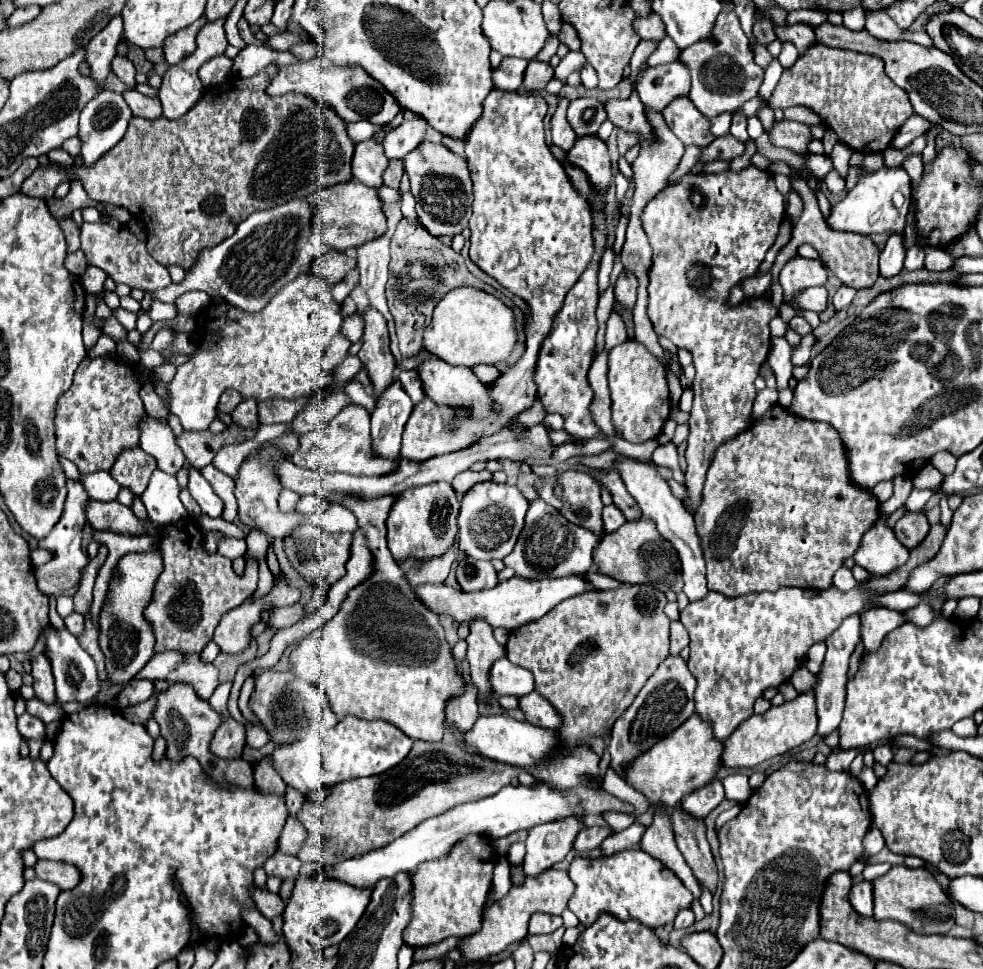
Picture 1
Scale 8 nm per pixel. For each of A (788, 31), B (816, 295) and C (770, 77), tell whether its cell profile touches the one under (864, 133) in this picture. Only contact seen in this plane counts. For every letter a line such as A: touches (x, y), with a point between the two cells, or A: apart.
A: touches (806, 49)
B: apart
C: touches (775, 86)

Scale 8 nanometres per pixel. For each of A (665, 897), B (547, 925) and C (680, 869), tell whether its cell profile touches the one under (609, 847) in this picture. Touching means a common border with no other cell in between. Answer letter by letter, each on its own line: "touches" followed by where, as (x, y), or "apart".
A: touches (619, 851)
B: apart
C: touches (642, 836)

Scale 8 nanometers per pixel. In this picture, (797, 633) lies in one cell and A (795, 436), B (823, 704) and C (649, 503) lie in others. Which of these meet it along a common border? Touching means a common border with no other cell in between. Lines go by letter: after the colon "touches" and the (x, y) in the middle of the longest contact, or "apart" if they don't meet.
A: touches (772, 591)
B: touches (842, 622)
C: touches (700, 598)

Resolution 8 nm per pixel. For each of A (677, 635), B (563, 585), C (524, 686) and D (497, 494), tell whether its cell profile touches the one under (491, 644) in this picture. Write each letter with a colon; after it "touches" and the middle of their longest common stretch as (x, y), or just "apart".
A: apart
B: touches (484, 621)
C: touches (490, 672)
D: apart

